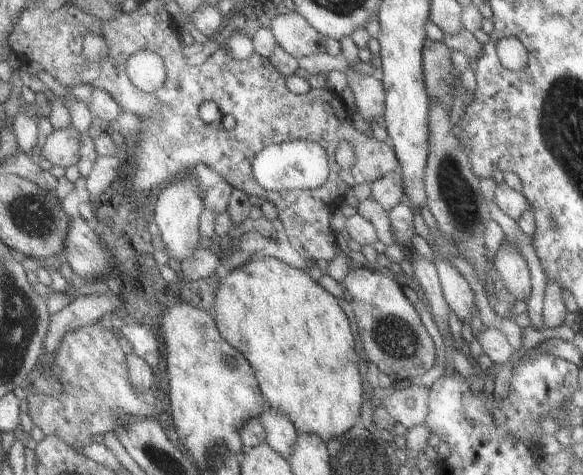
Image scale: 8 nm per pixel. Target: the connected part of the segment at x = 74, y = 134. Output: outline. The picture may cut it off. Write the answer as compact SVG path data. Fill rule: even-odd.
M71 124L63 129L53 130L39 144L42 153L37 154L37 157L48 159L53 166L63 168L78 165L81 161L83 134L84 132L78 131Z

